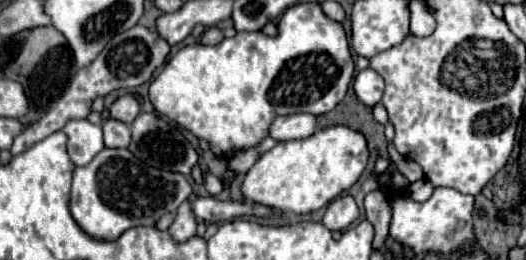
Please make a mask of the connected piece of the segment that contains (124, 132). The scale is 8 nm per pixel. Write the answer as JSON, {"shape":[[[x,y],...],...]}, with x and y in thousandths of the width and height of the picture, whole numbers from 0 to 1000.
{"shape":[[[205,454],[198,477],[198,562],[202,569],[243,569],[247,554],[247,485],[236,469],[224,469],[217,454]]]}

